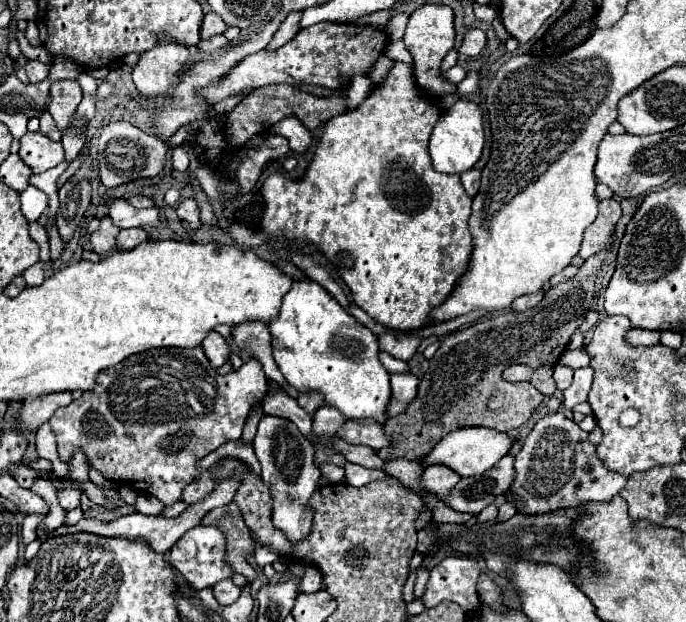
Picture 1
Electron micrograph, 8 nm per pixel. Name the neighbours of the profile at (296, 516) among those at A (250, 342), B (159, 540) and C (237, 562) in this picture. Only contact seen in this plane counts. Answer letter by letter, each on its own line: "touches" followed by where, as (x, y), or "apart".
A: apart
B: apart
C: apart

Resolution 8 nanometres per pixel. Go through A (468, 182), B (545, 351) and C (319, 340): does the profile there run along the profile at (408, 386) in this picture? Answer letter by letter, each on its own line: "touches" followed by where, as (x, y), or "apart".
A: apart
B: touches (409, 404)
C: touches (390, 397)

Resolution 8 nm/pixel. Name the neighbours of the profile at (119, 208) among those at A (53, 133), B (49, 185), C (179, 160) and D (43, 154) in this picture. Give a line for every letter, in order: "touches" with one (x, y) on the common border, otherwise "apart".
A: apart
B: apart
C: apart
D: apart

